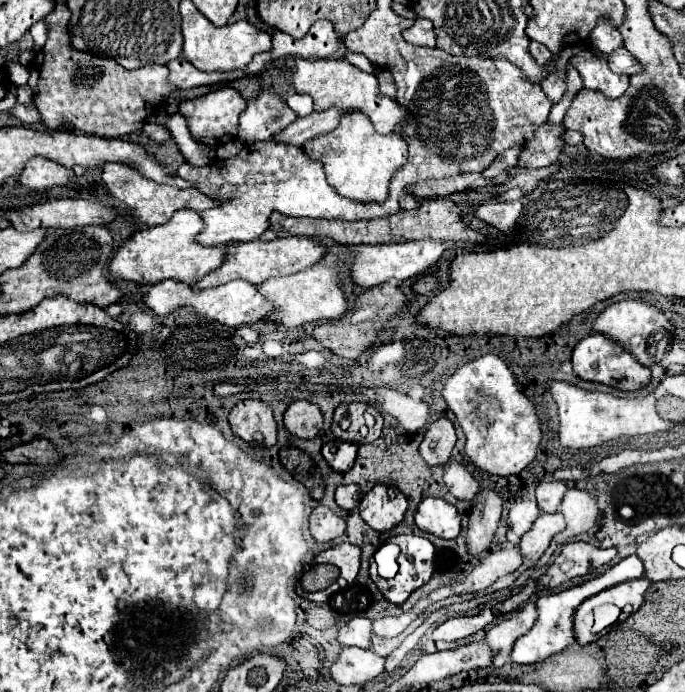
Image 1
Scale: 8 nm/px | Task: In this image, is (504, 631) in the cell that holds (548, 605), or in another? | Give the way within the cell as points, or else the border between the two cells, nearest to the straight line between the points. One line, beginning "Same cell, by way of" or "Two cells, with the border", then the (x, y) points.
Two cells, with the border (509, 660), (515, 642), (521, 636), (527, 634), (537, 621), (538, 610), (536, 604)

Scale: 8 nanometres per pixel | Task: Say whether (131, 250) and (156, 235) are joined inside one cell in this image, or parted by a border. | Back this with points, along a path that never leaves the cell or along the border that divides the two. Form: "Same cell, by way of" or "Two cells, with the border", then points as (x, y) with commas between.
Same cell, by way of (145, 238)

